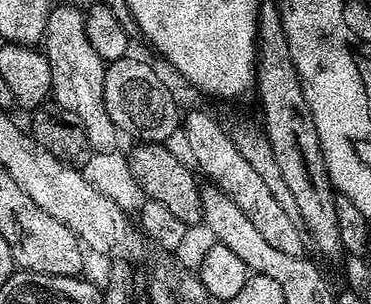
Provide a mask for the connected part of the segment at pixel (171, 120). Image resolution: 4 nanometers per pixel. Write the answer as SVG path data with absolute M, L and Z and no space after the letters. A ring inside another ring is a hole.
M124 56L106 63L103 71L105 112L113 120L116 131L132 134L139 142L166 143L181 126L181 110L169 88L161 84L150 61ZM180 113L180 114L179 114Z

